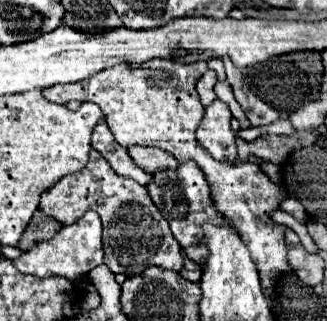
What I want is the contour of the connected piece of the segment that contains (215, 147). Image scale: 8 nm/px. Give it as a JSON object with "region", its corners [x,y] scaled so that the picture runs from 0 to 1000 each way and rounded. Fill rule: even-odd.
{"region":[[[657,312],[645,330],[633,330],[627,361],[602,399],[602,436],[615,455],[657,492],[657,498],[725,498],[725,449],[713,405],[700,393],[706,349],[694,324],[676,312]]]}

